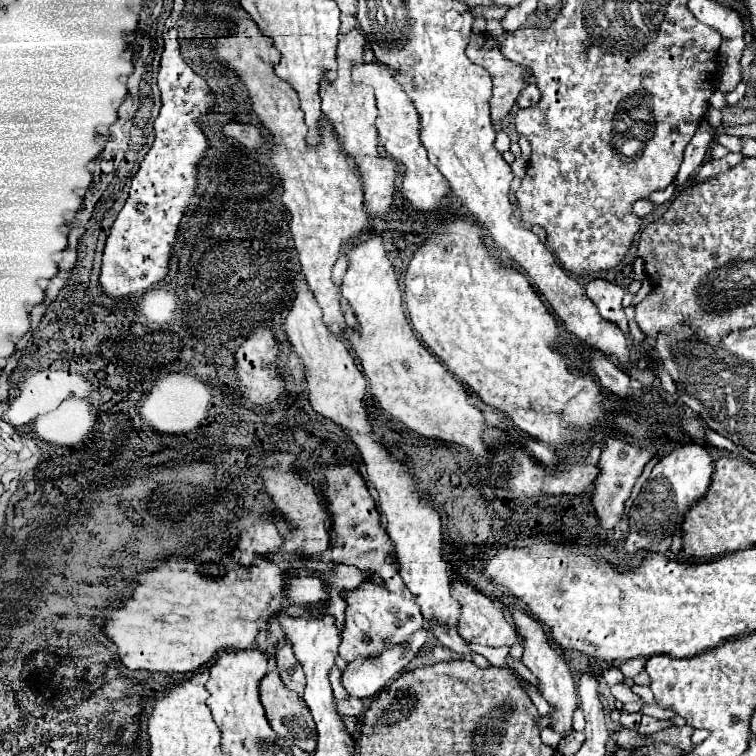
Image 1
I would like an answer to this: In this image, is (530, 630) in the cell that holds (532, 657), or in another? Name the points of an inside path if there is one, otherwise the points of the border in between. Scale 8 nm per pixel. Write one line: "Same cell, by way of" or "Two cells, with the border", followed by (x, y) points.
Same cell, by way of (537, 643)

